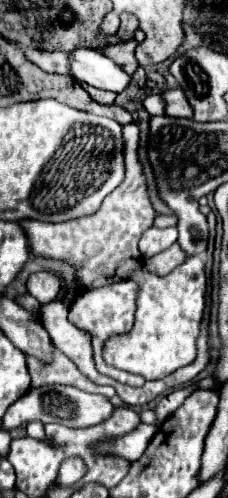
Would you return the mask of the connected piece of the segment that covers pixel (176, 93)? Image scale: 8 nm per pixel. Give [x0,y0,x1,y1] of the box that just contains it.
[162,88,192,118]

